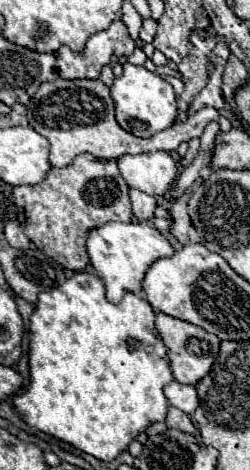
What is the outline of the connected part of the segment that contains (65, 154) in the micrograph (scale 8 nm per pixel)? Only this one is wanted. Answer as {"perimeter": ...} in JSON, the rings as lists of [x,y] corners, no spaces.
{"perimeter":[[[54,80],[46,82],[38,88],[36,96],[28,104],[28,120],[30,126],[46,136],[52,144],[50,148],[50,164],[56,168],[68,166],[78,154],[94,154],[100,160],[120,158],[124,154],[142,154],[142,152],[174,152],[180,142],[188,142],[190,138],[200,138],[206,124],[218,120],[218,112],[214,108],[202,108],[192,114],[184,122],[174,122],[168,130],[158,132],[152,138],[136,138],[120,128],[114,118],[114,102],[110,96],[110,88],[102,80]]]}

